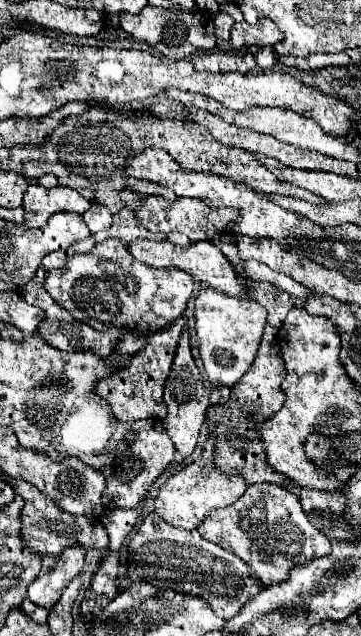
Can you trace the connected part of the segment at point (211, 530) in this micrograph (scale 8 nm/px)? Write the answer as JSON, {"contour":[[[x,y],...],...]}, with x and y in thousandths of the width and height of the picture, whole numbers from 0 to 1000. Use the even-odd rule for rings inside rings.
{"contour":[[[745,758],[695,761],[651,792],[584,802],[546,833],[562,846],[679,881],[734,921],[789,912],[812,890],[917,868],[911,846],[850,818],[828,783],[795,767]]]}

